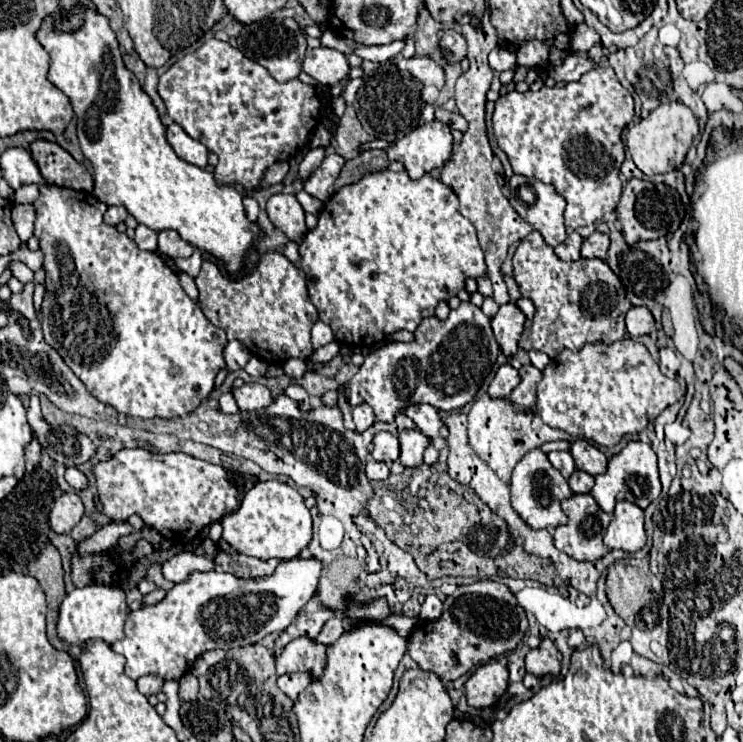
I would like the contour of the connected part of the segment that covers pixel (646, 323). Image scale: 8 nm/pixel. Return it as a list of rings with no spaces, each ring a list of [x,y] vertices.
[[[632,306],[626,314],[626,328],[630,336],[650,334],[654,330],[654,318],[650,310],[644,306]]]

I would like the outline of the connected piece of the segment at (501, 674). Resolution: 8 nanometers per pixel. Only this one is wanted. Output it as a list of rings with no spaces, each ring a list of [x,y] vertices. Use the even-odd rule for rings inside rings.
[[[498,660],[482,664],[464,684],[468,704],[476,709],[494,706],[498,698],[506,693],[506,688],[508,668]]]

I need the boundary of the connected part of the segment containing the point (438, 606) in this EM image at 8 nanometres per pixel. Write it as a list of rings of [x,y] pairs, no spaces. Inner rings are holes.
[[[428,594],[424,604],[422,604],[420,620],[438,620],[440,614],[442,614],[442,600],[434,594]]]

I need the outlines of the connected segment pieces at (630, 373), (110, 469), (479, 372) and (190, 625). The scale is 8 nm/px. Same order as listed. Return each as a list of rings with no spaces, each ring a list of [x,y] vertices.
[[[624,338],[614,344],[604,344],[604,342],[586,344],[578,352],[564,350],[544,368],[542,374],[544,378],[538,384],[538,402],[536,402],[536,412],[542,416],[542,420],[552,428],[560,428],[572,436],[592,440],[606,448],[616,446],[620,438],[626,434],[640,434],[664,408],[678,401],[683,404],[685,399],[680,384],[676,380],[666,378],[660,372],[658,362],[646,350],[646,346],[634,342],[632,338]]]
[[[142,448],[120,450],[108,462],[96,464],[94,474],[98,480],[98,492],[100,492],[100,500],[104,504],[104,512],[112,520],[126,520],[130,514],[138,514],[146,526],[156,528],[172,544],[180,544],[182,538],[194,538],[204,526],[222,520],[226,514],[230,514],[238,508],[238,490],[230,482],[228,470],[218,464],[198,460],[198,458],[182,454],[182,452],[152,454]]]
[[[462,302],[458,310],[450,312],[446,322],[440,322],[436,316],[424,318],[424,324],[420,324],[414,334],[414,342],[390,342],[366,356],[360,370],[348,380],[348,384],[344,384],[344,398],[352,408],[368,404],[374,410],[378,422],[394,422],[400,412],[414,404],[430,404],[436,410],[450,412],[464,408],[468,402],[474,400],[480,384],[490,374],[492,366],[496,364],[496,356],[500,354],[500,346],[490,328],[490,318],[484,316],[482,310],[474,304]]]
[[[300,556],[280,562],[272,576],[260,580],[240,580],[214,570],[194,572],[184,584],[176,584],[156,606],[130,612],[124,624],[124,638],[110,648],[126,658],[126,674],[132,680],[144,674],[160,674],[164,680],[180,678],[206,650],[232,650],[254,644],[266,634],[286,630],[300,608],[316,594],[320,574],[320,560]]]

